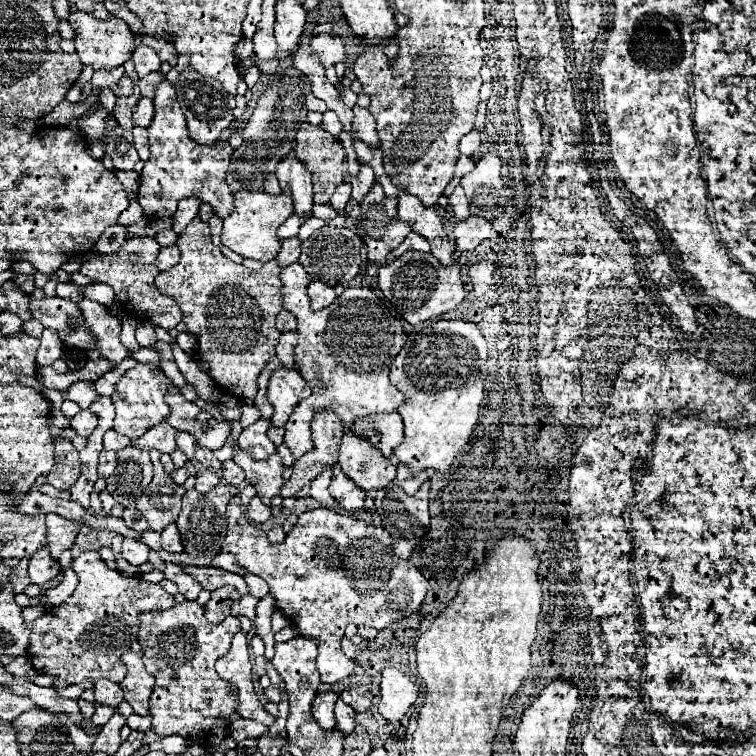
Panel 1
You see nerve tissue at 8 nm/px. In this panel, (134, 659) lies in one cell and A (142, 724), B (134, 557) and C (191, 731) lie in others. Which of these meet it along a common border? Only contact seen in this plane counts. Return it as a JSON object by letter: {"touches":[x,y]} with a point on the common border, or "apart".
{"A":{"touches":[139,714]},"B":"apart","C":{"touches":[154,681]}}

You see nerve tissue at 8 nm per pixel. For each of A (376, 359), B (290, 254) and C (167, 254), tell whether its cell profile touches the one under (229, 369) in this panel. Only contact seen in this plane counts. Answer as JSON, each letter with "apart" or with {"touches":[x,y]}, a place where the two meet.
{"A":{"touches":[281,288]},"B":{"touches":[278,264]},"C":{"touches":[178,259]}}

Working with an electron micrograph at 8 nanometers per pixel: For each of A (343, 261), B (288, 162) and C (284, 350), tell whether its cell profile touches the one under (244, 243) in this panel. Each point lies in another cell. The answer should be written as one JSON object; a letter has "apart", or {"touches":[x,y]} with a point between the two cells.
{"A":"apart","B":{"touches":[291,198]},"C":"apart"}

